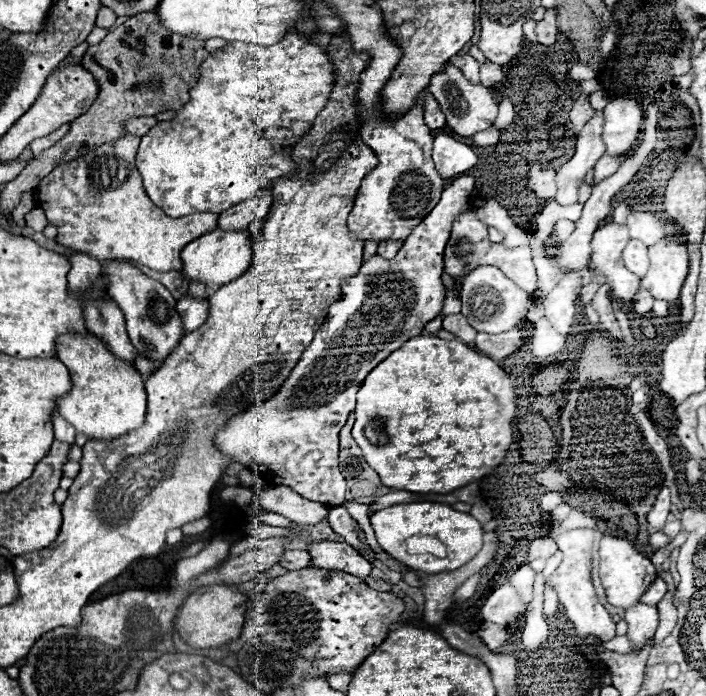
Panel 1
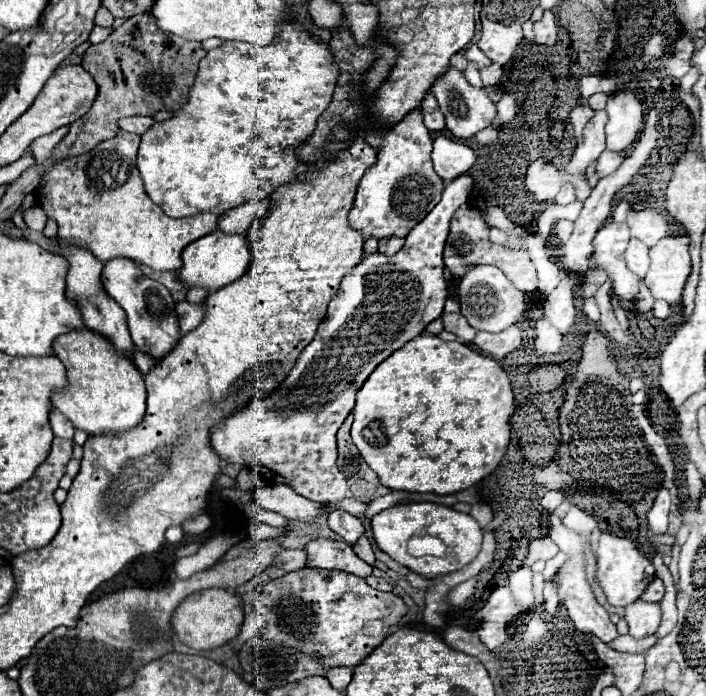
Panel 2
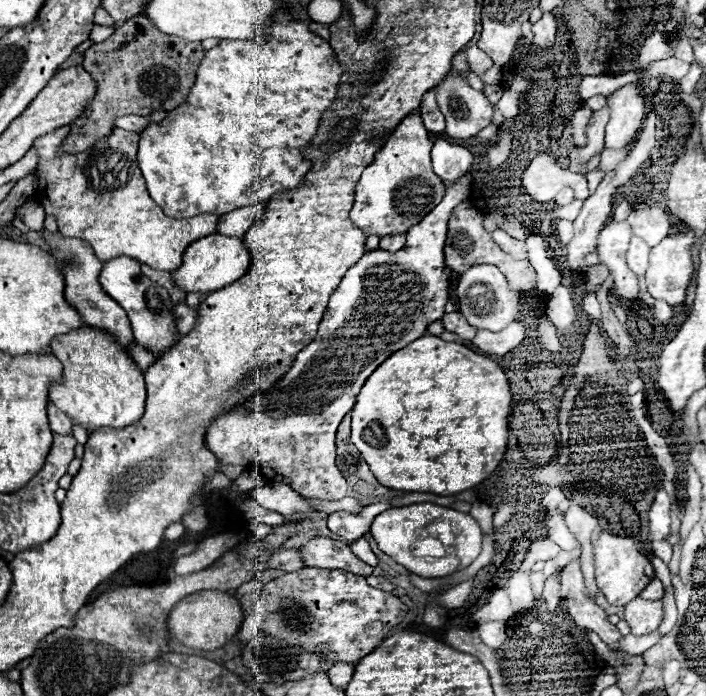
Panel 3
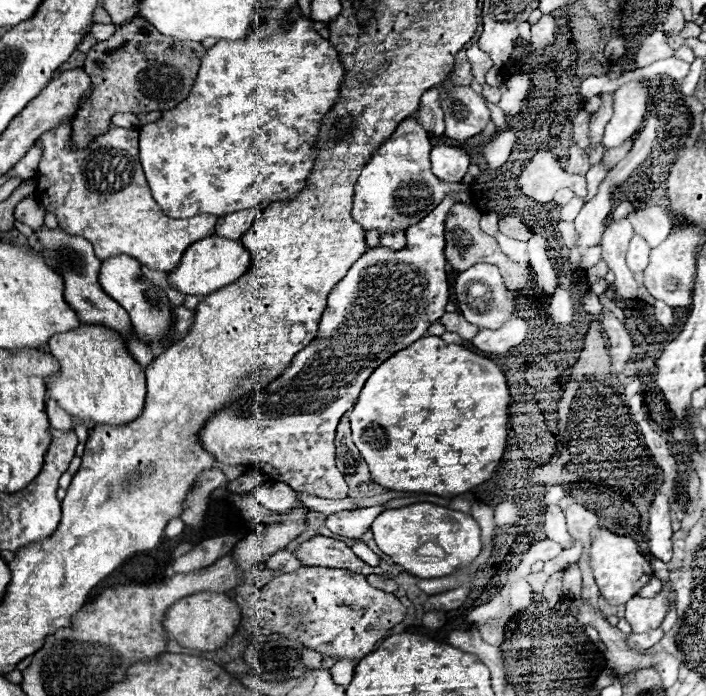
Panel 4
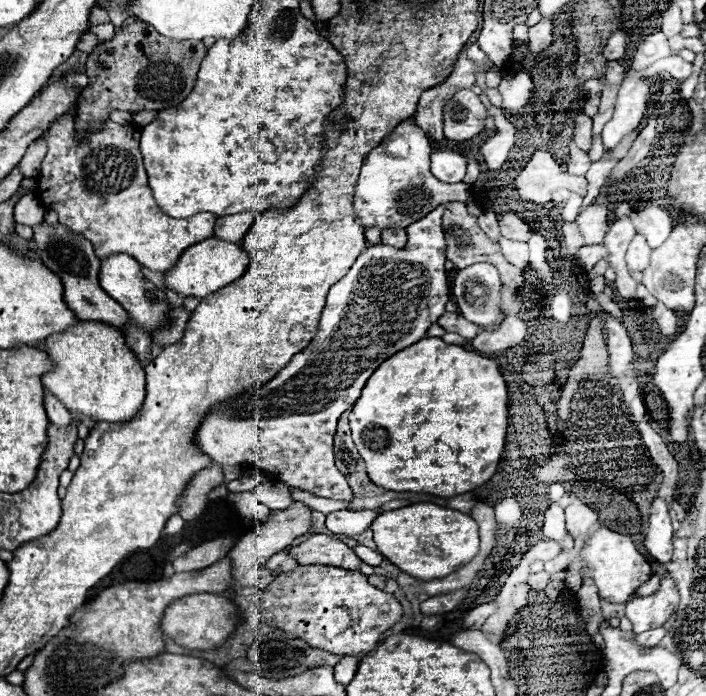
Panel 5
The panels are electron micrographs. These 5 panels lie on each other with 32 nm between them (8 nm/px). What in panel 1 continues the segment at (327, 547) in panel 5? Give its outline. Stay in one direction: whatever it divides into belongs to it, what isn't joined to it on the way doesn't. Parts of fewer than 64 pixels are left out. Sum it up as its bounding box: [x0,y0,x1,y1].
[308,540,372,578]

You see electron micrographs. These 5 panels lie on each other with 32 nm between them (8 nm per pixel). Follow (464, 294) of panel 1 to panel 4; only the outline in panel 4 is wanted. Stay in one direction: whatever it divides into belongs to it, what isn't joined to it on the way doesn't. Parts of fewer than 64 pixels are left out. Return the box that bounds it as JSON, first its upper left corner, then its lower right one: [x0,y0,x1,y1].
[454,264,514,330]

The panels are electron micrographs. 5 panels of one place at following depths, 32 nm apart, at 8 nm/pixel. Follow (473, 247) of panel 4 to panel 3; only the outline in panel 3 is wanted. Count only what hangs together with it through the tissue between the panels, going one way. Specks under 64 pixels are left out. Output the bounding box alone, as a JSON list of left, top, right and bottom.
[444,204,508,274]

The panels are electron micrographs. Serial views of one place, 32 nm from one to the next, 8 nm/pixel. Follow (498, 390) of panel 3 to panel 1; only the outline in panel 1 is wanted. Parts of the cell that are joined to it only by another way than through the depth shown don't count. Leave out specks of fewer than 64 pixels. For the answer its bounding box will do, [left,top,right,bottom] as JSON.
[352,336,516,494]

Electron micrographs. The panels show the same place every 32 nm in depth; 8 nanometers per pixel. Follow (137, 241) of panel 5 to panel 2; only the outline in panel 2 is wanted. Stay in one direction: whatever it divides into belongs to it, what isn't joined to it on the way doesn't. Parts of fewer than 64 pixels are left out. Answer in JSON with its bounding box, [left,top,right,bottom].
[30,126,218,272]

